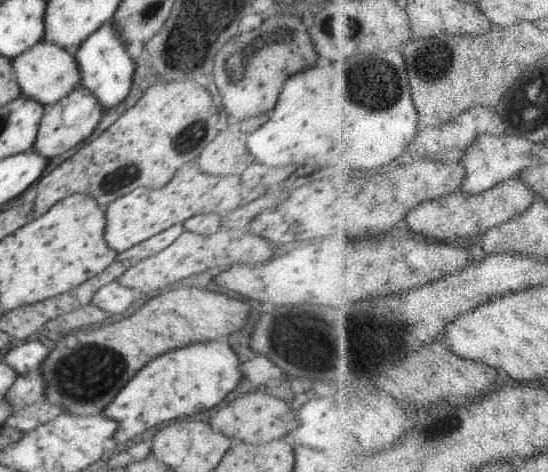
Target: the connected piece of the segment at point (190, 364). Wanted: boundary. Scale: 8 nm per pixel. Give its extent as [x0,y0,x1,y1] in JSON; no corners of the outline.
[102,341,240,446]

